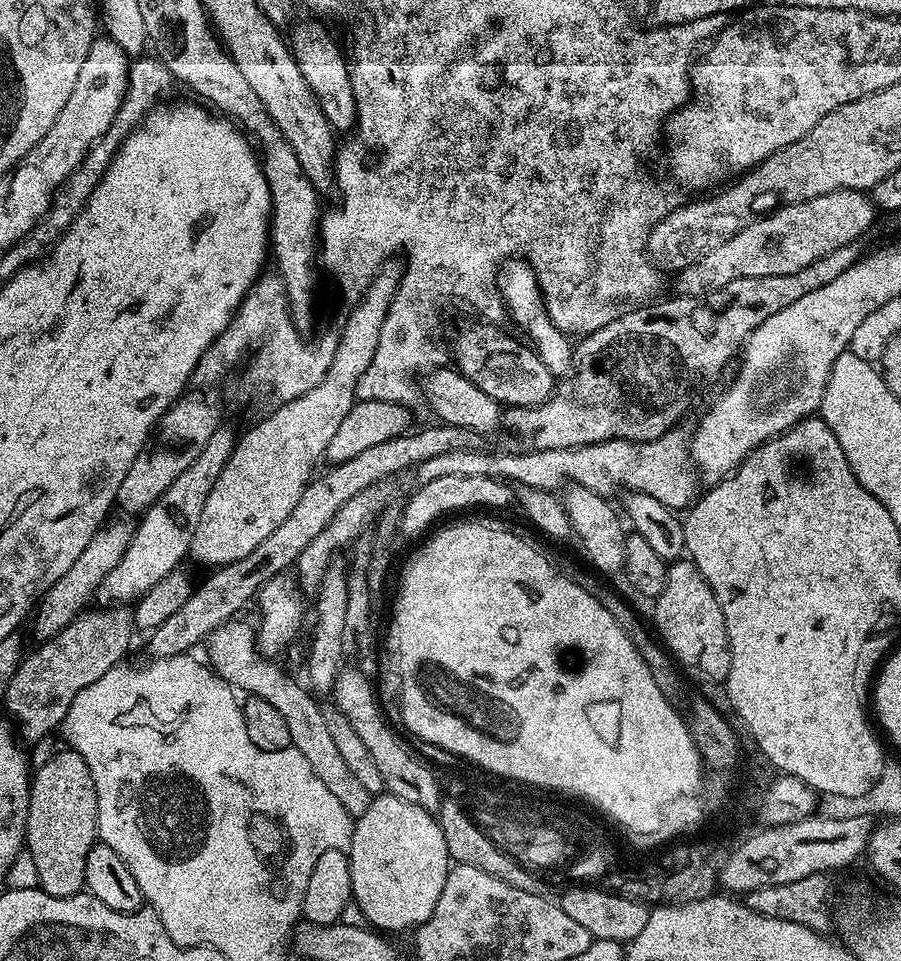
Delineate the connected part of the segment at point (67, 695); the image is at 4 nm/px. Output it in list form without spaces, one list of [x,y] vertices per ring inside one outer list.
[[[92,606],[72,619],[58,634],[54,634],[49,640],[37,643],[35,645],[37,648],[33,652],[31,649],[25,655],[24,661],[18,666],[18,674],[14,674],[14,679],[10,681],[10,686],[2,697],[2,704],[8,707],[7,715],[18,729],[19,739],[24,742],[40,740],[43,736],[50,735],[55,728],[57,731],[63,725],[66,714],[79,692],[86,690],[86,686],[98,682],[102,674],[109,672],[127,657],[124,655],[132,644],[132,634],[134,635],[134,627],[131,607]]]

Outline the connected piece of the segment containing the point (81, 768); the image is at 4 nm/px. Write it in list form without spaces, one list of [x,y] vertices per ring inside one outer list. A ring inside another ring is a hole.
[[[71,750],[56,752],[40,769],[31,773],[32,789],[28,799],[26,822],[26,850],[34,858],[38,869],[38,886],[51,896],[79,896],[85,891],[86,854],[98,842],[96,819],[98,818],[98,794],[94,790],[94,778],[90,778],[90,766]]]

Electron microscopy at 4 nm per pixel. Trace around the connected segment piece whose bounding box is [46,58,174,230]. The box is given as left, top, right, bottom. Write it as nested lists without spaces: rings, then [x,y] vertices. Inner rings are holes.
[[[136,58],[131,61],[128,70],[128,89],[124,95],[122,106],[110,126],[110,130],[98,143],[89,148],[82,163],[76,167],[76,171],[64,181],[60,191],[55,193],[52,207],[48,209],[46,217],[46,224],[56,228],[55,230],[63,230],[68,227],[70,218],[84,207],[84,203],[88,201],[88,196],[94,190],[94,186],[98,186],[102,174],[108,168],[108,163],[112,161],[112,155],[119,148],[120,143],[128,137],[129,132],[137,127],[153,108],[157,107],[158,101],[164,98],[159,98],[159,96],[166,95],[168,87],[173,87],[174,81],[172,75],[168,73],[168,67],[159,58],[146,59]]]

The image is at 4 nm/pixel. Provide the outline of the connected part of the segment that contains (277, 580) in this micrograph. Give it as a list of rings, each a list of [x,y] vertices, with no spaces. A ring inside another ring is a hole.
[[[387,483],[371,484],[366,490],[354,494],[338,514],[318,534],[318,538],[306,546],[306,550],[298,555],[294,565],[296,580],[292,574],[281,574],[266,581],[259,590],[258,601],[260,600],[260,629],[255,629],[256,646],[260,649],[260,655],[269,658],[279,657],[279,652],[291,642],[304,620],[304,592],[308,598],[315,597],[316,589],[319,588],[322,578],[326,574],[328,565],[332,563],[339,548],[351,545],[365,535],[366,529],[377,519],[381,512],[389,507]],[[300,583],[300,584],[299,584]],[[301,588],[301,589],[300,589]],[[304,591],[304,592],[303,592]]]

